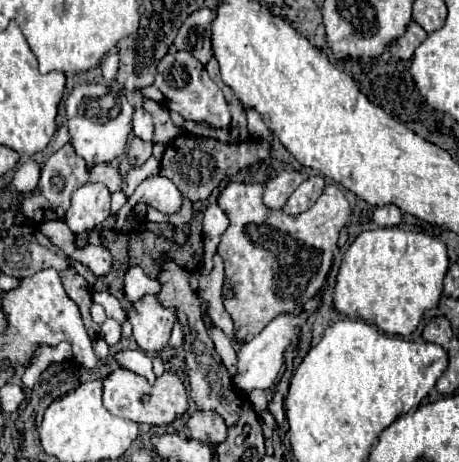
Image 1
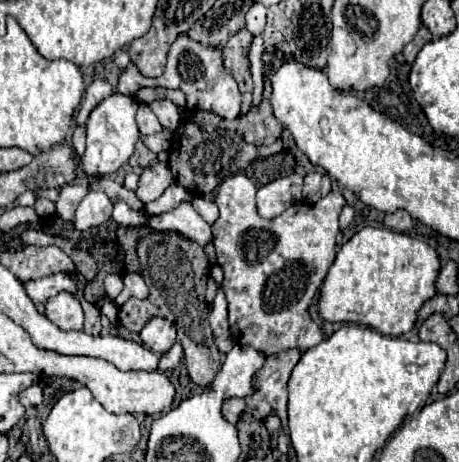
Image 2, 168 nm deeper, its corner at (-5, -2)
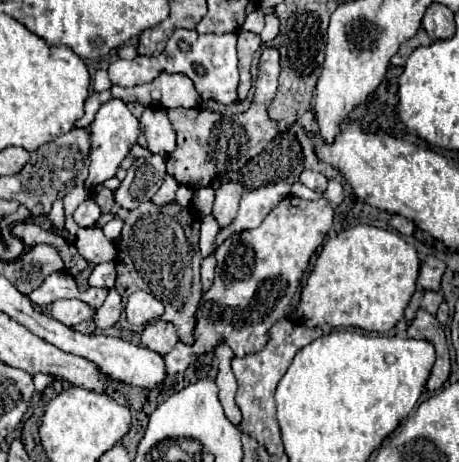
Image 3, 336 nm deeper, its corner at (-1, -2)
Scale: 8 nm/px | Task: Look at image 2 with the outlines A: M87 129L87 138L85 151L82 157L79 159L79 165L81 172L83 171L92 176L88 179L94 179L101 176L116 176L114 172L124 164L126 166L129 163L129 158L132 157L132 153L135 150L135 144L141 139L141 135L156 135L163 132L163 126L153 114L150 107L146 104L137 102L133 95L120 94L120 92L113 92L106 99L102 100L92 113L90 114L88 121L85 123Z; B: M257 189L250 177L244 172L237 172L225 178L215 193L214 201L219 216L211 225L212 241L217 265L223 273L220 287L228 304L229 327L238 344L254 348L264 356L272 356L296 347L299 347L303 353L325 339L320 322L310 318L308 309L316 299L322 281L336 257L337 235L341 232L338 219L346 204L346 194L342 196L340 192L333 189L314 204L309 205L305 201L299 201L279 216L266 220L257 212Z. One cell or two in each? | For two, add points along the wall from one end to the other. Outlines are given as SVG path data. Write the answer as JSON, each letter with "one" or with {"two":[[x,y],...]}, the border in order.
{"A":{"two":[[139,103],[135,119],[138,131],[141,134]]},"B":"one"}

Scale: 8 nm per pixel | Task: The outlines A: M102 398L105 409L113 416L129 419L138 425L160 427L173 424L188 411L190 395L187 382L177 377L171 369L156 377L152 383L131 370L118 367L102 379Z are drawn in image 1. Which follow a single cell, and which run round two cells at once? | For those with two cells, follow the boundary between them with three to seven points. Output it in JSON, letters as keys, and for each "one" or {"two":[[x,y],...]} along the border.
{"A":"one"}

